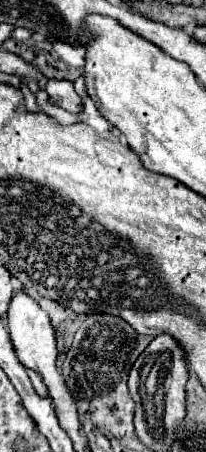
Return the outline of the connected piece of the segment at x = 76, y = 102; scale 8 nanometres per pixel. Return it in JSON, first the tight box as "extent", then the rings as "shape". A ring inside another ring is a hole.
{"extent":[46,81,82,115],"shape":[[[48,81],[46,91],[54,105],[58,105],[74,115],[82,113],[82,97],[74,91],[72,81]]]}

